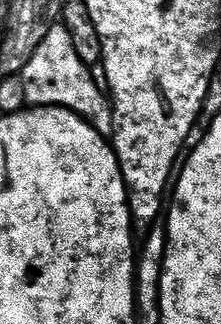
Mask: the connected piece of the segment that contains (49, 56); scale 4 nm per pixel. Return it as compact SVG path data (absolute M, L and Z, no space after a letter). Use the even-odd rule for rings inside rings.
M57 24L46 32L46 40L38 44L38 52L34 52L30 64L26 64L22 81L29 107L61 106L74 111L79 118L85 118L99 134L111 135L112 103L109 95L92 79L92 70L78 56L67 26Z

